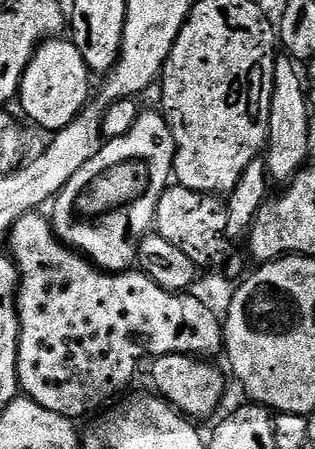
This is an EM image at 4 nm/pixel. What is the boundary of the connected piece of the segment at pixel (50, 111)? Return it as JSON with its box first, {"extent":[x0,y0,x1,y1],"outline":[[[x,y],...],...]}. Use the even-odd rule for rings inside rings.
{"extent":[18,37,90,133],"outline":[[[50,37],[44,42],[41,42],[35,54],[32,55],[32,61],[24,74],[23,81],[20,83],[18,104],[20,103],[21,109],[38,126],[45,127],[48,133],[58,132],[76,120],[89,102],[88,78],[90,78],[88,66],[86,65],[86,61],[82,61],[82,53],[78,53],[76,46],[67,38]]]}

